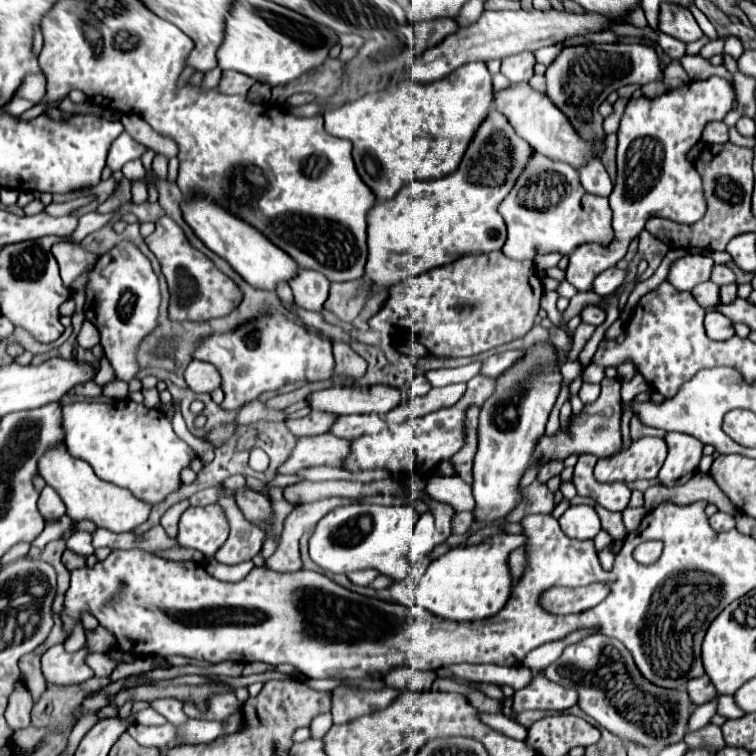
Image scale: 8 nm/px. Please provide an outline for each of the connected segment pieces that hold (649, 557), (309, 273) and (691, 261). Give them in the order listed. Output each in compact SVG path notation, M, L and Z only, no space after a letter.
M661 541L643 542L634 550L634 556L640 564L652 564L654 560L660 558L662 554L663 543Z
M300 270L294 282L290 282L290 288L300 308L320 312L328 298L330 282L324 278L324 274L318 274L314 270Z
M688 254L672 264L668 282L678 290L692 290L694 286L698 286L698 282L710 280L712 268L714 268L714 260L710 256Z

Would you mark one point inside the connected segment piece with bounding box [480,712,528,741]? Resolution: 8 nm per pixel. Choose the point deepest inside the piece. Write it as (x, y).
(499, 722)

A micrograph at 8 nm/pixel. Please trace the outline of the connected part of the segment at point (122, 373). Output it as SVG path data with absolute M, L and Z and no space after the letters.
M130 242L114 246L98 258L96 268L90 272L86 296L86 316L92 316L92 322L100 332L100 344L104 346L116 378L130 382L140 370L136 360L140 342L158 328L160 286L150 260Z

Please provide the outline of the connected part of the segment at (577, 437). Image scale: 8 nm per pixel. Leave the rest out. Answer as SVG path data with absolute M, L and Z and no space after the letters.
M604 378L602 380L602 394L598 398L598 402L584 406L584 410L578 416L572 416L572 426L570 432L558 430L552 438L542 436L534 458L542 458L546 460L564 460L570 454L594 454L598 458L616 454L618 450L622 450L620 446L620 416L622 416L622 408L620 408L620 380L618 378Z

